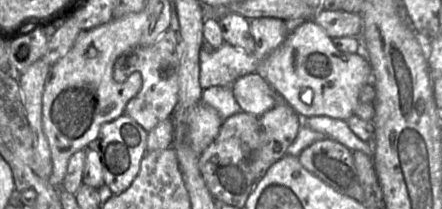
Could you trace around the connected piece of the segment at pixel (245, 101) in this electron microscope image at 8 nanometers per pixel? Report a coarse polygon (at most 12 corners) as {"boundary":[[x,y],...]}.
{"boundary":[[256,72],[232,92],[242,111],[261,116],[280,95]]}

